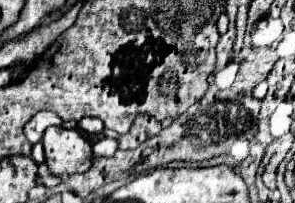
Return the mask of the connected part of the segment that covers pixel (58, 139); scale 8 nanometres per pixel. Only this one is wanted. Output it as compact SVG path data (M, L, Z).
M47 128L43 134L43 148L47 154L47 166L53 176L83 174L93 164L91 144L79 130Z

